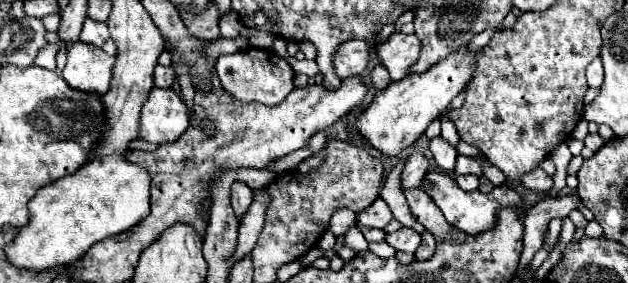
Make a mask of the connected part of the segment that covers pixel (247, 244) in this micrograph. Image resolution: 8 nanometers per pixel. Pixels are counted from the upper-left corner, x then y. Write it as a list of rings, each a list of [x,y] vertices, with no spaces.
[[[259,189],[255,191],[255,199],[251,203],[251,207],[247,209],[247,213],[241,219],[241,227],[239,227],[239,241],[237,241],[237,249],[235,253],[227,259],[229,267],[233,267],[237,261],[243,259],[243,255],[249,255],[257,243],[257,237],[263,229],[263,219],[265,219],[265,207],[267,207],[267,191]]]

